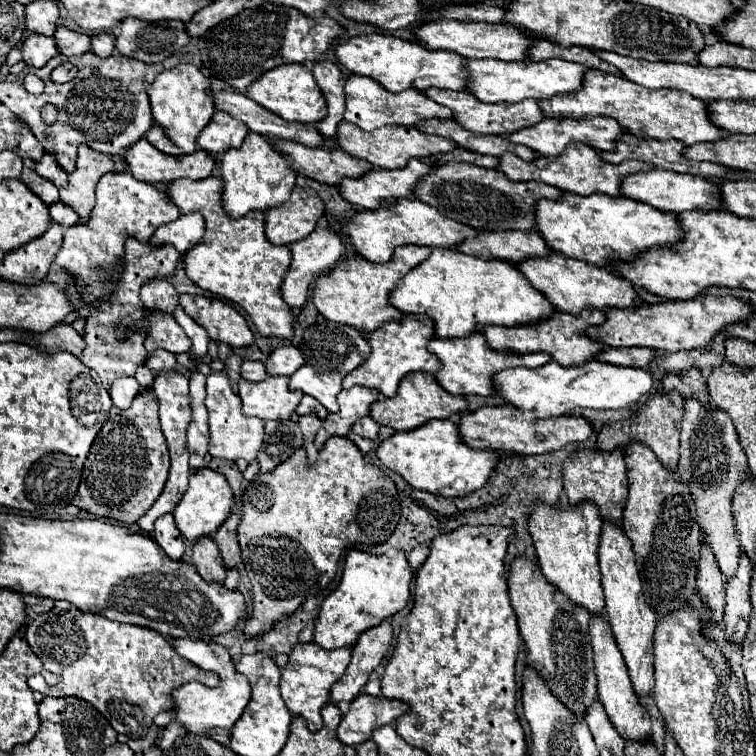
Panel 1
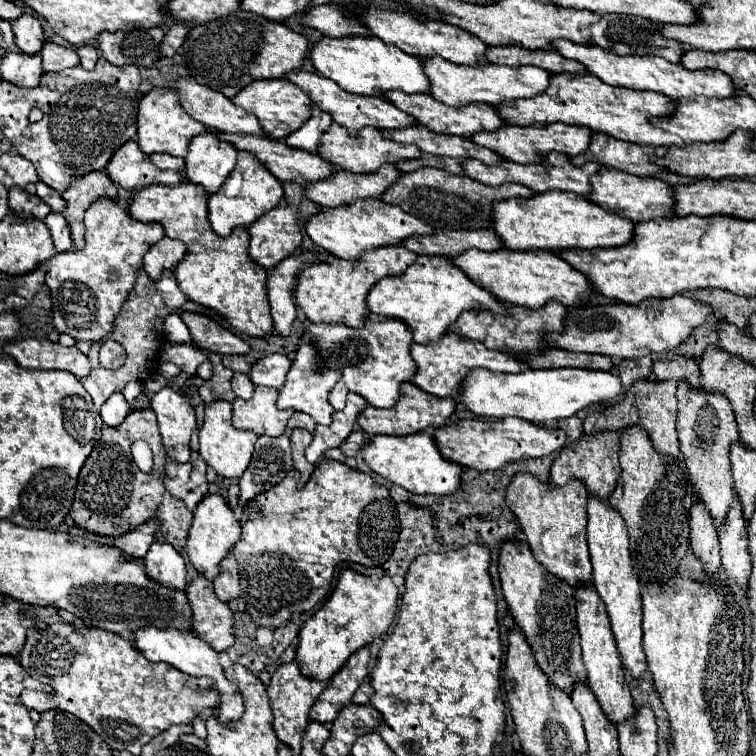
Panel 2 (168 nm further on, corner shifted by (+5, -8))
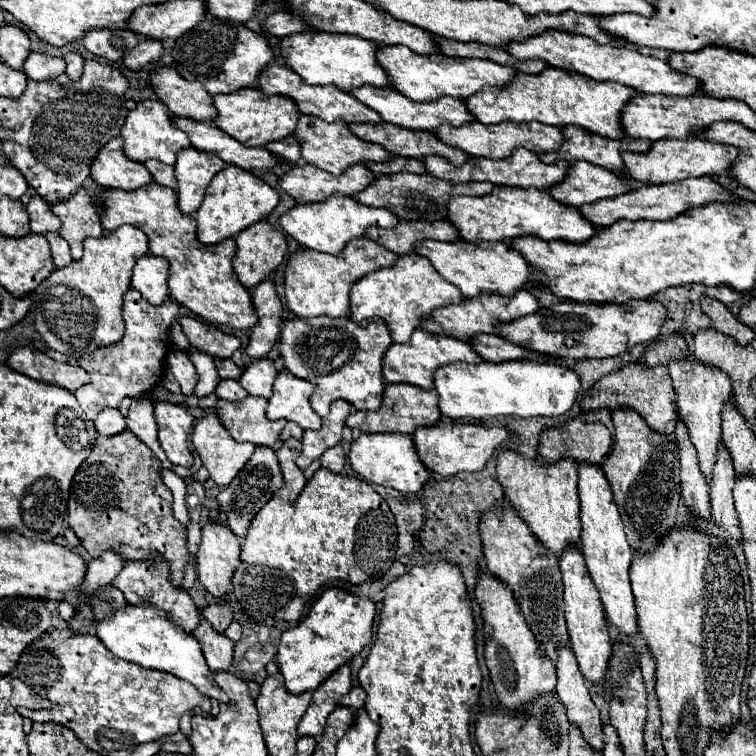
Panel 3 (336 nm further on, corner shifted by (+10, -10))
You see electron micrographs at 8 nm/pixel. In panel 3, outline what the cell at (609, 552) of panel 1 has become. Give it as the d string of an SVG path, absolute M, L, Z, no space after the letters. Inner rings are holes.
M578 463L578 495L580 495L580 521L582 521L582 535L580 535L580 549L584 553L590 577L600 593L604 611L608 621L624 635L636 633L636 607L634 595L630 589L630 559L632 549L626 541L624 525L618 513L618 507L612 499L612 491L608 479L600 465Z

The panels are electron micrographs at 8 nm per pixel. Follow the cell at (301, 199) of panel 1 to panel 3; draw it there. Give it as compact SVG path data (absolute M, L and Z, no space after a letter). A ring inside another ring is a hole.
M258 221L258 223L250 225L248 229L244 229L236 237L236 255L232 259L232 267L234 267L236 277L240 279L240 283L246 289L252 289L252 287L256 287L258 283L262 283L264 279L270 277L270 273L282 263L286 253L288 253L288 245L286 245L286 239L284 239L282 231L274 229L266 221Z

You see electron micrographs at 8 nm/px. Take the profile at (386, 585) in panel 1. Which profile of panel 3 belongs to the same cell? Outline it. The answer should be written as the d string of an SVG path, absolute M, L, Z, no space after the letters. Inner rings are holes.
M326 589L312 605L306 619L280 637L274 661L284 675L284 689L296 695L314 691L338 667L356 657L372 639L374 615L376 605L370 599L354 597L342 589Z

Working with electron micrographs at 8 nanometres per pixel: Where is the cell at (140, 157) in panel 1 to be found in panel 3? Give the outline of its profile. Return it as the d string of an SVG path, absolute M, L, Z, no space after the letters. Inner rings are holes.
M110 139L92 161L90 177L108 189L138 189L152 181L152 175L142 163L128 161L122 151L122 139Z

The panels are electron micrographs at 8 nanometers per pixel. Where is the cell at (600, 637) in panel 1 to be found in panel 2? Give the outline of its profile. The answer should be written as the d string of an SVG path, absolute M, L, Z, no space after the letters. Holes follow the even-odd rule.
M589 585L585 589L577 589L577 629L581 635L581 647L583 647L583 661L587 667L587 681L591 691L595 693L603 713L607 715L607 719L611 723L623 723L629 717L633 717L635 705L633 705L633 697L629 693L629 687L625 683L625 675L623 675L623 667L621 667L621 659L615 647L615 639L609 627L609 617L605 611L605 605L601 601L601 597L597 595L597 591Z

